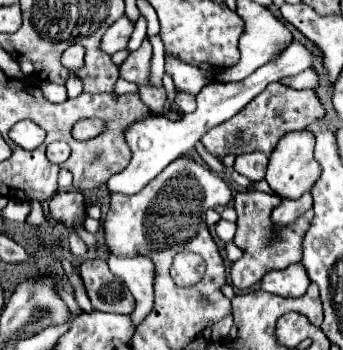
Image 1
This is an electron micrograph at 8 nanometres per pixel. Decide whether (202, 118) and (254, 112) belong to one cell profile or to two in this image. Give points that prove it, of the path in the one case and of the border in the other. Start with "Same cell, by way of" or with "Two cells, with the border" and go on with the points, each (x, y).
Two cells, with the border (202, 138), (210, 128), (214, 128), (214, 126), (218, 126), (218, 124), (226, 120), (231, 120), (242, 108), (245, 108), (260, 94)

